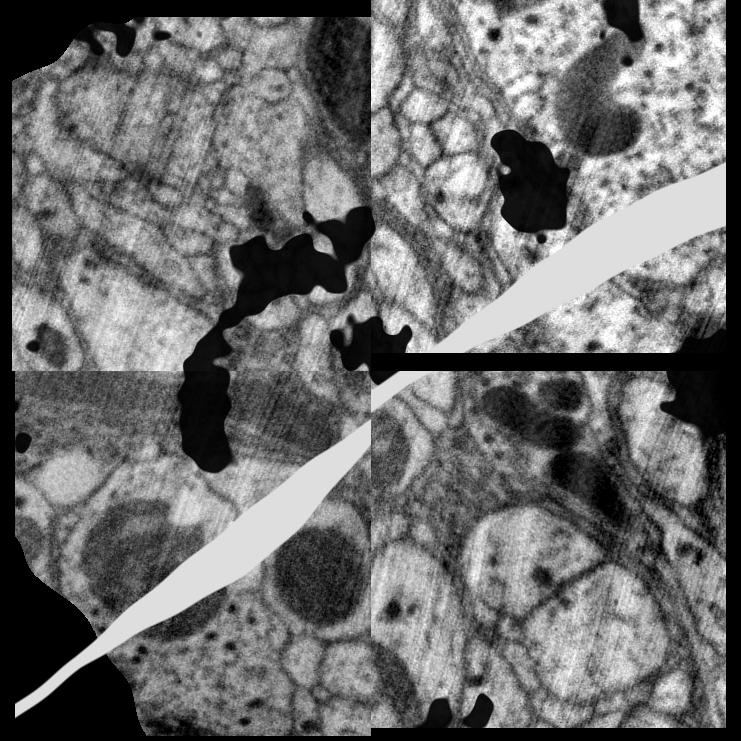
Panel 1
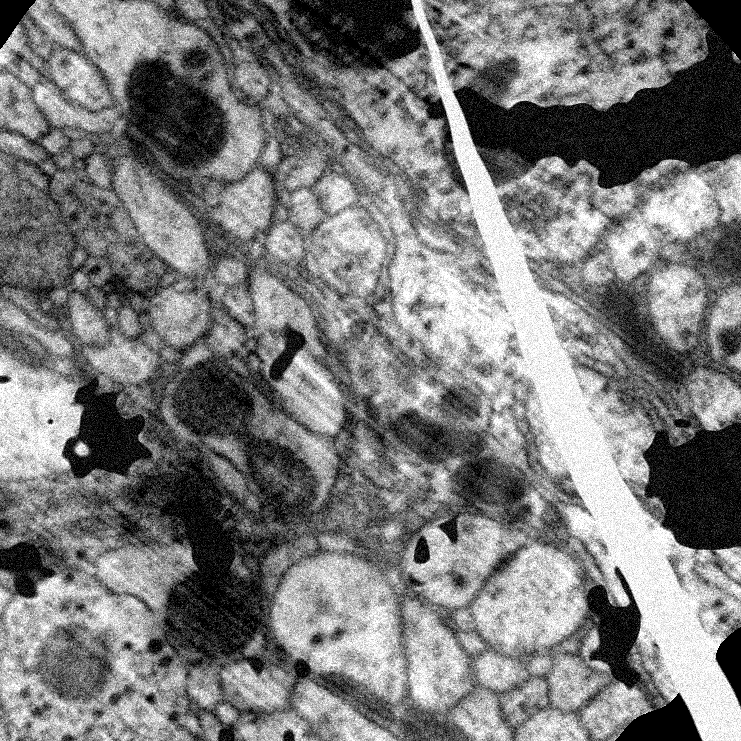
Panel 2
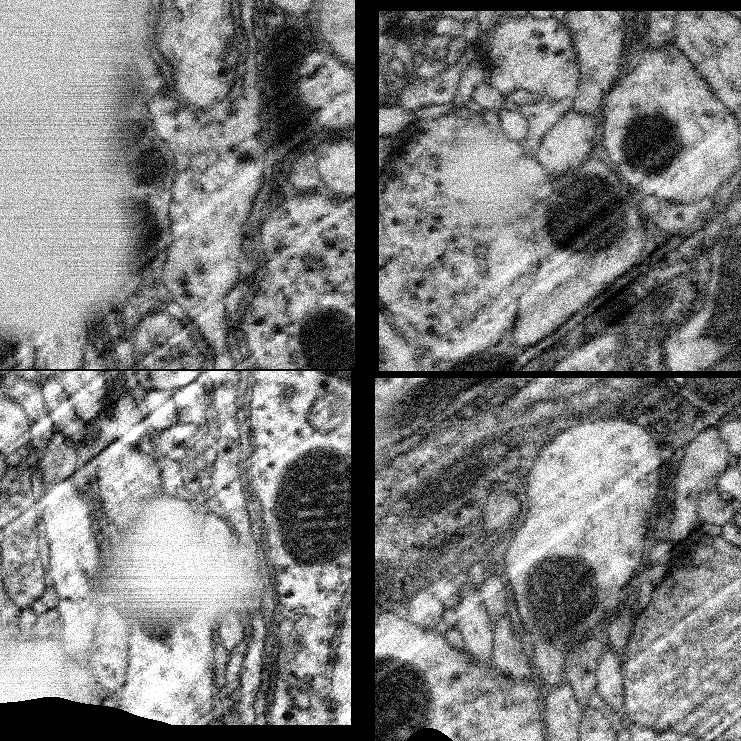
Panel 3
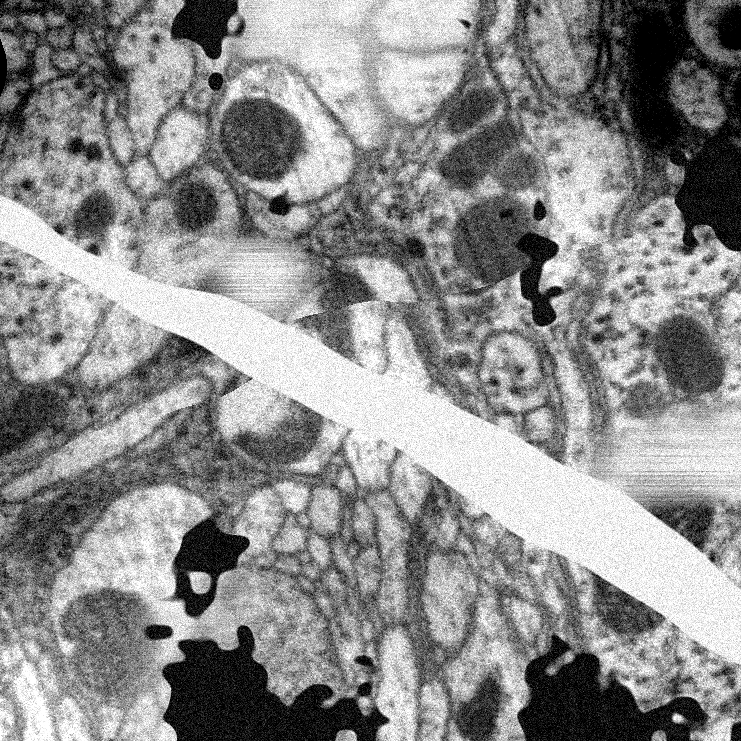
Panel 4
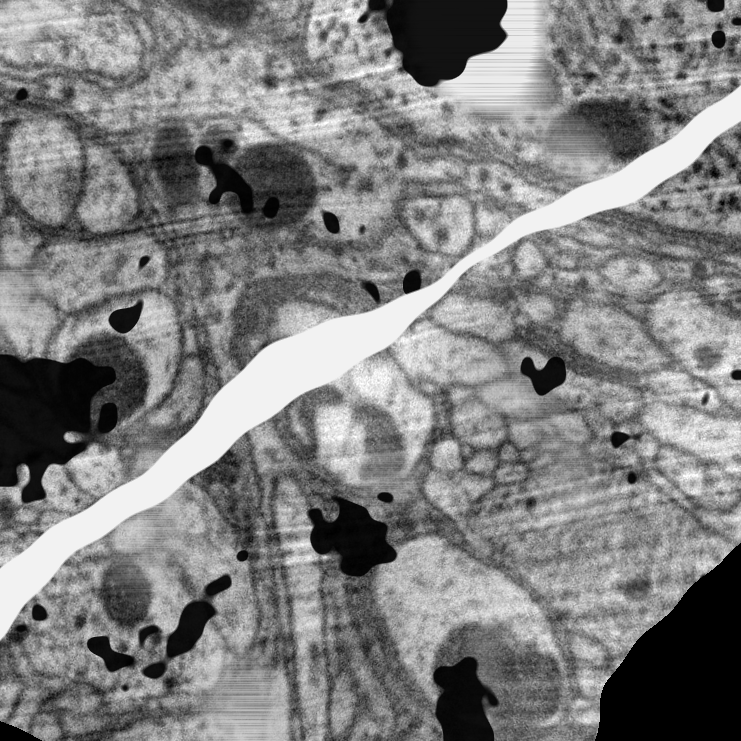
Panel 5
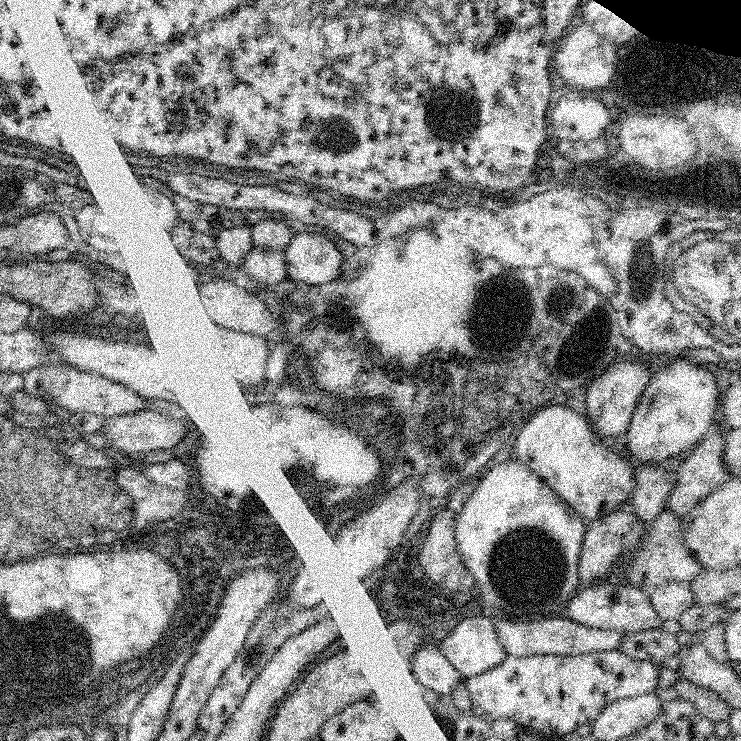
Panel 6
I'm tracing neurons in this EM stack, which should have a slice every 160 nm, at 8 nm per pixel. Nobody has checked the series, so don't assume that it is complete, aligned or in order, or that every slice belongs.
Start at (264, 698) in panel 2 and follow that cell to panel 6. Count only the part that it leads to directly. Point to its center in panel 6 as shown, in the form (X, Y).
(472, 649)

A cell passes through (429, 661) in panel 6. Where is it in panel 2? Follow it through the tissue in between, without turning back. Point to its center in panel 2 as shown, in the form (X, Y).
(204, 691)

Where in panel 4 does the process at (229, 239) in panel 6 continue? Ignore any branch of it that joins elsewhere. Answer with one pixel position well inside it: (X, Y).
(489, 530)

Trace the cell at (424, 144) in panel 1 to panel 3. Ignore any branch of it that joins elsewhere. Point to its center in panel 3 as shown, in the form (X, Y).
(161, 415)

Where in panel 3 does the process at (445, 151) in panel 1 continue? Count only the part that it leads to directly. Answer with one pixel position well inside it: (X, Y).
(191, 402)

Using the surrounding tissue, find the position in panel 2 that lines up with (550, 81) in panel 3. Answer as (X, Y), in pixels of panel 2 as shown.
(278, 726)

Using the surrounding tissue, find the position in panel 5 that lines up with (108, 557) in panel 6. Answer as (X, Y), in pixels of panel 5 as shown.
(474, 556)

